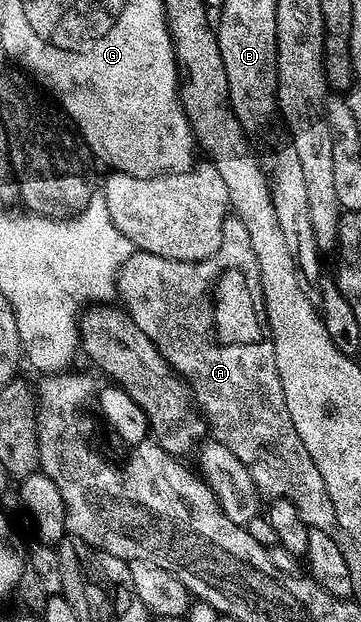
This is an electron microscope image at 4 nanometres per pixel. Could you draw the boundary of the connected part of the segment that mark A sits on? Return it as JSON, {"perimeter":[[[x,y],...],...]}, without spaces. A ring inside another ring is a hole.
{"perimeter":[[[133,251],[131,258],[120,267],[116,279],[116,295],[129,318],[154,342],[154,346],[166,358],[166,362],[177,376],[188,385],[195,407],[201,417],[212,427],[211,435],[222,442],[248,467],[254,478],[261,497],[269,501],[289,500],[294,502],[298,514],[308,523],[309,529],[317,528],[323,532],[331,532],[334,542],[339,542],[344,533],[337,530],[336,511],[330,502],[330,494],[326,490],[326,482],[322,482],[322,474],[318,474],[318,466],[314,466],[314,458],[302,446],[302,438],[298,438],[298,430],[294,430],[294,422],[290,422],[290,410],[286,410],[286,398],[282,394],[282,382],[278,378],[278,366],[274,362],[274,354],[254,354],[246,356],[242,348],[212,348],[210,334],[206,334],[206,320],[212,318],[212,302],[220,302],[218,294],[224,296],[226,274],[237,272],[242,267],[240,260],[231,260],[225,254],[207,256],[204,260],[171,260],[155,256],[149,252]],[[250,366],[260,372],[246,372]]]}

